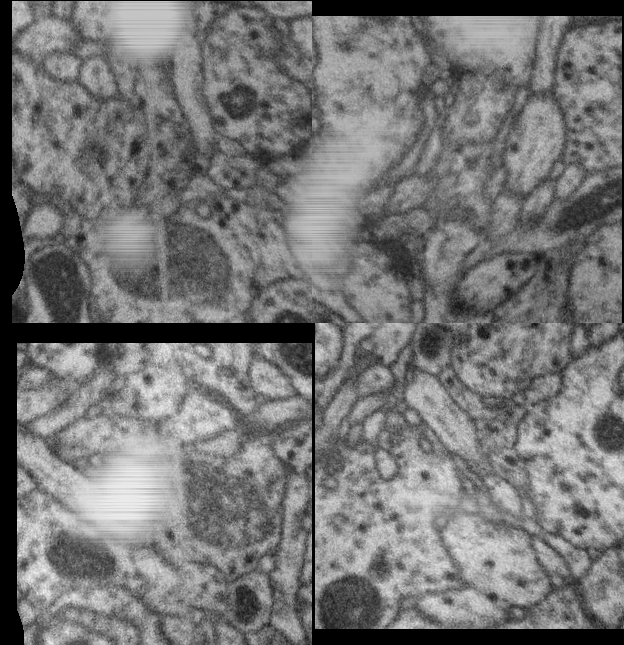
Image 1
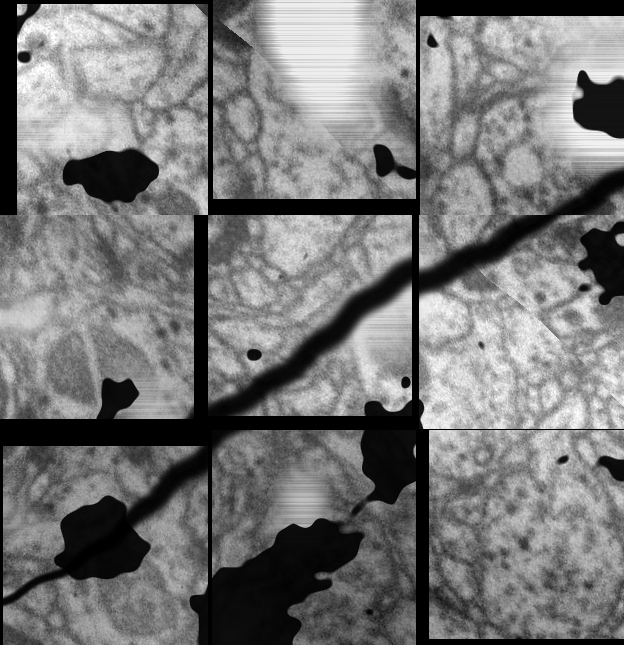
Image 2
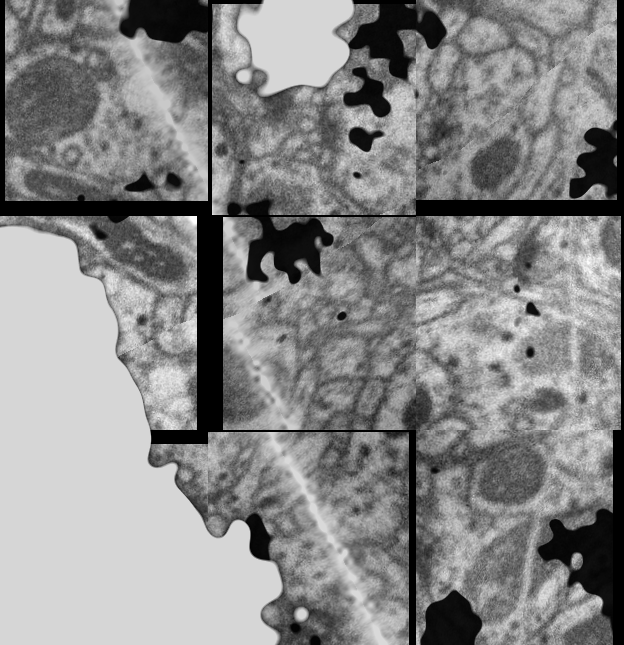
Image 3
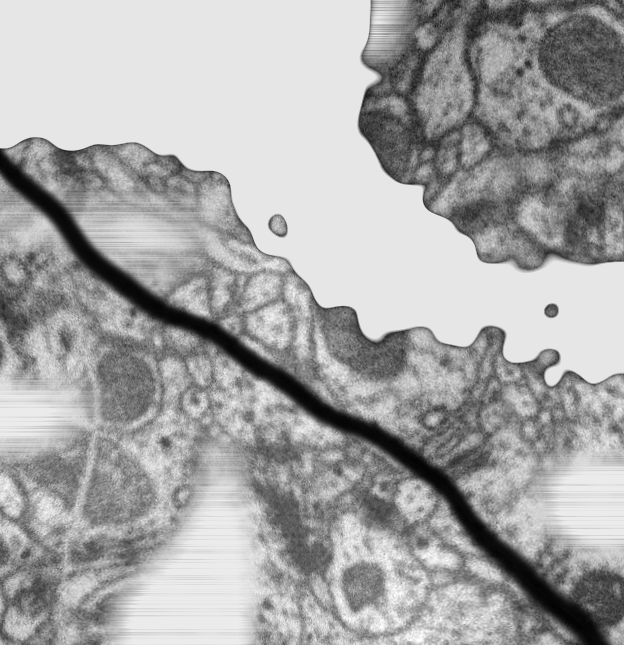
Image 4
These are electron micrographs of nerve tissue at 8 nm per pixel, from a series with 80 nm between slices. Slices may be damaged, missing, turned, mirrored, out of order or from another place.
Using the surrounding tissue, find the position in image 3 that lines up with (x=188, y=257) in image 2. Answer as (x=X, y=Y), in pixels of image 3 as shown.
(x=451, y=240)

